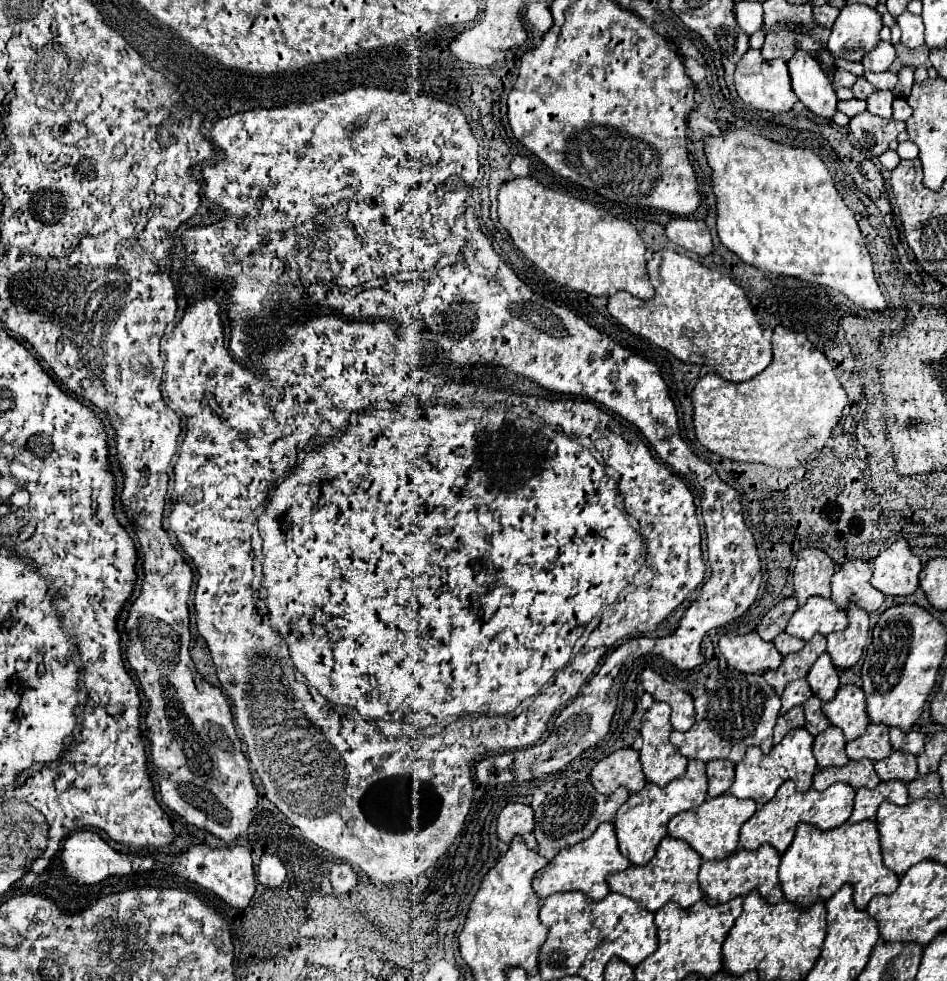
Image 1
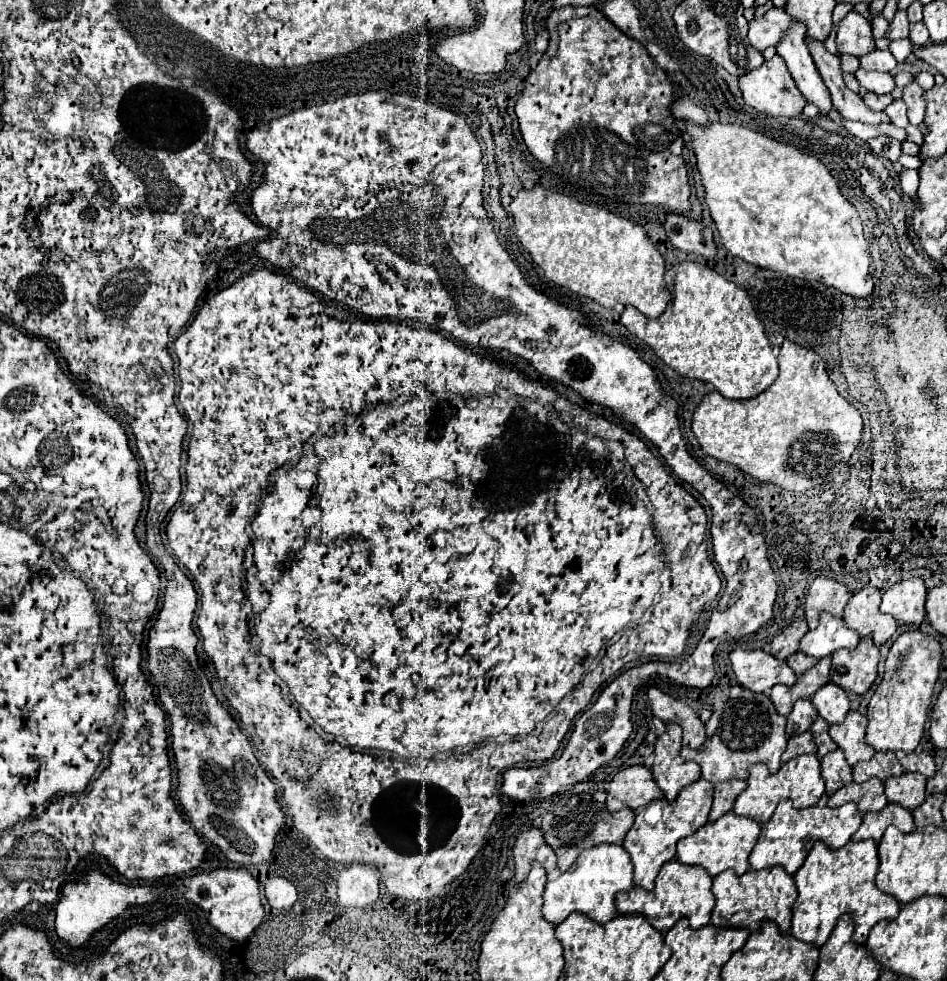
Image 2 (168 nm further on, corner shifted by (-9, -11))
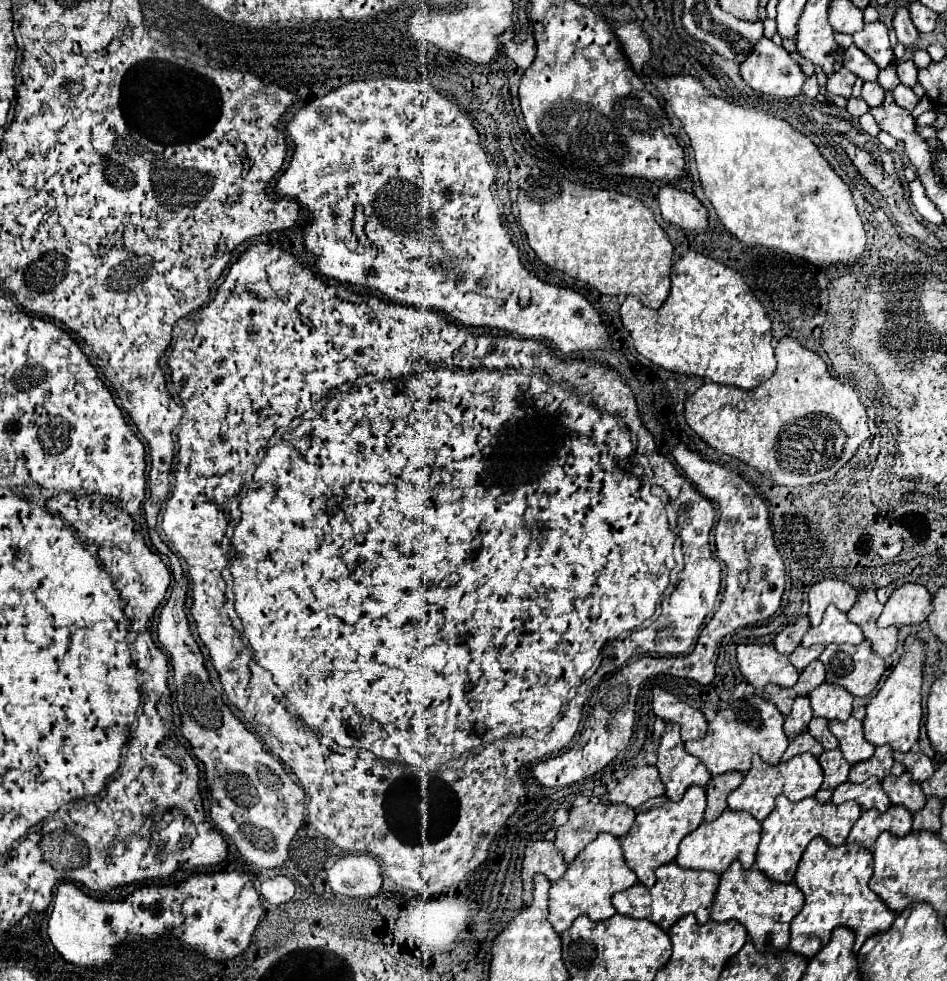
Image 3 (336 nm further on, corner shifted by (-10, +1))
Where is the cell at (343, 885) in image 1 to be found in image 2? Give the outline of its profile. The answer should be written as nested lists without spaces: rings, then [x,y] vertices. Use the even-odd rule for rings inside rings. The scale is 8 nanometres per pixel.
[[[361,864],[341,870],[337,876],[337,896],[339,904],[345,908],[361,908],[375,902],[379,896],[379,872]]]

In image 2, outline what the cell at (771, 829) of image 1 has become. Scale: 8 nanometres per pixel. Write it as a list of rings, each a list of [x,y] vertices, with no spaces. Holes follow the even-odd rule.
[[[783,800],[783,802],[779,802],[771,820],[761,826],[761,836],[755,844],[755,848],[751,850],[751,858],[749,858],[751,868],[761,870],[761,868],[779,864],[787,870],[787,874],[795,874],[797,868],[805,862],[815,840],[823,840],[831,850],[845,846],[851,840],[851,836],[857,832],[857,828],[861,826],[861,816],[863,814],[859,812],[859,808],[853,802],[843,804],[839,808],[809,806],[809,808],[797,810],[797,808],[793,808],[791,800]]]

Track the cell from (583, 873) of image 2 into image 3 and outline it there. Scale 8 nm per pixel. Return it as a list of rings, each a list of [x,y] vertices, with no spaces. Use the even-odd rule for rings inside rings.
[[[598,834],[594,842],[590,842],[580,856],[568,866],[566,874],[550,886],[550,924],[554,926],[556,934],[566,932],[570,924],[580,916],[586,914],[594,922],[608,920],[616,914],[612,906],[612,896],[636,884],[636,874],[628,868],[622,858],[620,840],[612,834]]]

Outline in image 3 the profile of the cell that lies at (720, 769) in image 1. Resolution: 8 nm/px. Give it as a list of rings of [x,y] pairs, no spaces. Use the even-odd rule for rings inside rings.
[[[726,772],[720,776],[714,776],[708,786],[706,786],[706,798],[708,798],[708,806],[704,812],[704,820],[712,822],[716,820],[724,810],[726,810],[726,798],[728,794],[740,786],[742,782],[742,774],[740,772]]]

